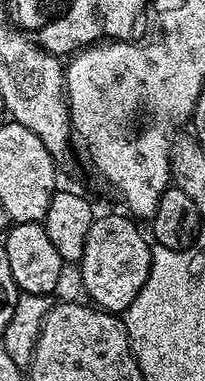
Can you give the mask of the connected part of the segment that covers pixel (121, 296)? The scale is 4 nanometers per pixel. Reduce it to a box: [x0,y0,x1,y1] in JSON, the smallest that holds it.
[79,215,153,314]

